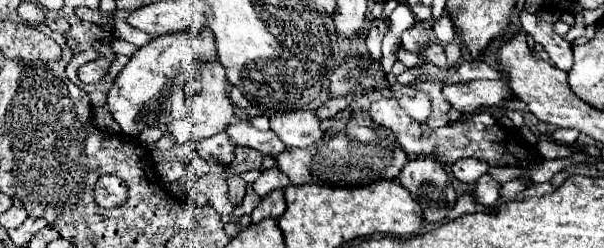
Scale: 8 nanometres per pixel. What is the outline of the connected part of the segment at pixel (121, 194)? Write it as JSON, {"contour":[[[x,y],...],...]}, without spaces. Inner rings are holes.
{"contour":[[[101,175],[95,183],[93,197],[99,207],[119,207],[127,201],[127,185],[115,175]]]}

